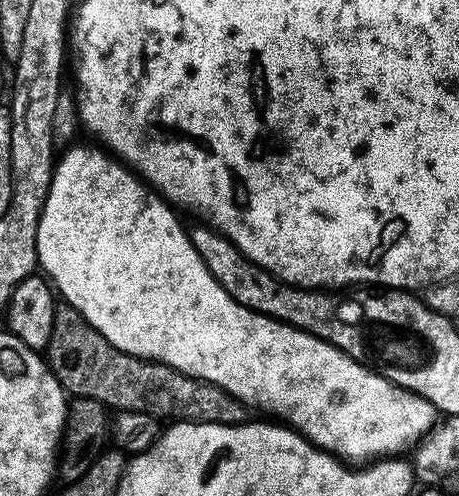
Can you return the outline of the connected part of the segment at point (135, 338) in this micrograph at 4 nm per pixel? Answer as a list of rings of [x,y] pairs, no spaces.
[[[69,145],[65,149],[69,150],[61,158],[59,155],[55,159],[52,183],[48,186],[48,195],[44,198],[44,209],[40,211],[36,261],[39,269],[47,275],[51,285],[58,291],[59,297],[67,305],[73,306],[99,334],[106,336],[106,340],[110,340],[110,344],[139,358],[164,362],[192,378],[199,378],[201,382],[212,382],[249,408],[257,406],[260,410],[269,410],[270,413],[280,417],[277,419],[287,420],[291,429],[303,434],[312,445],[327,450],[328,453],[335,454],[344,460],[372,457],[375,459],[377,456],[395,455],[400,452],[396,450],[402,449],[407,442],[413,443],[432,428],[434,418],[431,418],[431,414],[434,414],[434,407],[422,396],[413,394],[411,390],[403,390],[395,382],[389,382],[383,374],[378,374],[375,370],[363,366],[361,362],[355,362],[350,355],[343,354],[337,346],[331,346],[321,338],[315,338],[312,334],[306,333],[305,330],[296,330],[293,326],[287,326],[285,322],[277,322],[276,319],[267,318],[264,314],[256,314],[250,308],[234,301],[224,291],[222,284],[218,284],[218,280],[214,280],[214,276],[210,276],[206,264],[202,264],[202,256],[198,256],[198,252],[194,248],[189,231],[186,226],[184,230],[183,224],[176,219],[177,211],[165,199],[161,198],[147,182],[137,177],[123,161],[117,160],[111,153],[105,152],[103,149],[95,150],[92,146],[76,145]]]

